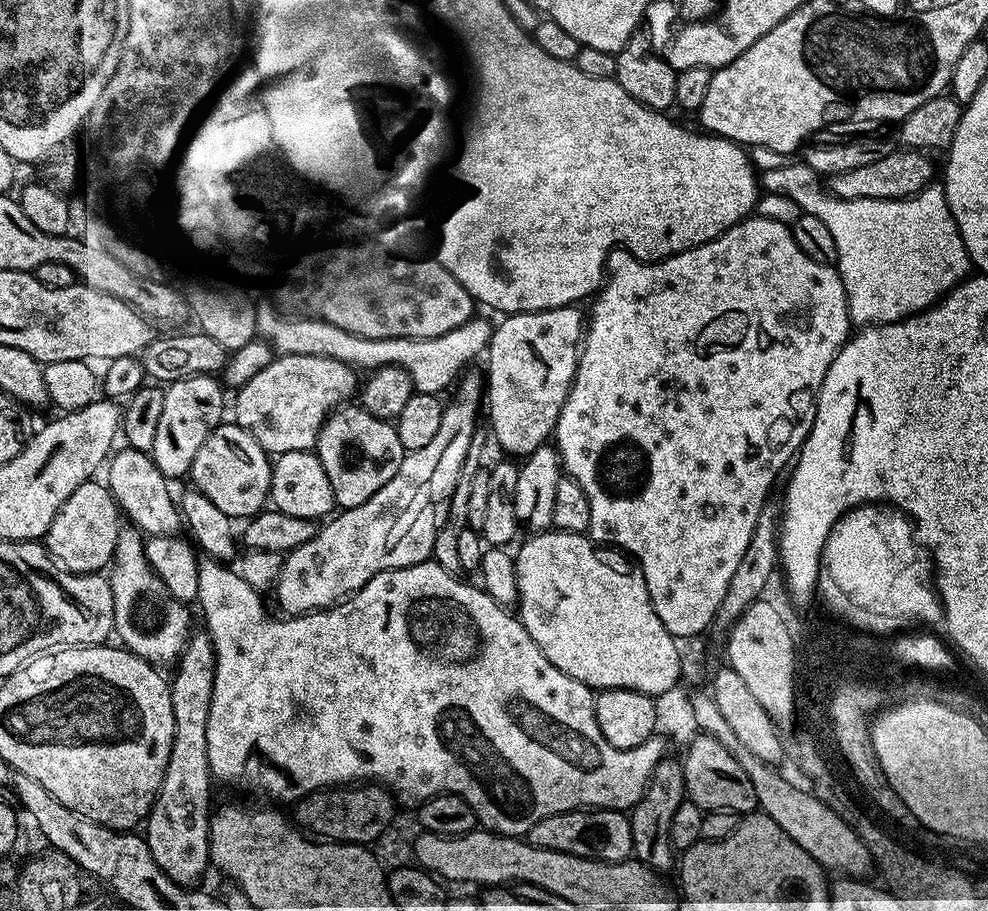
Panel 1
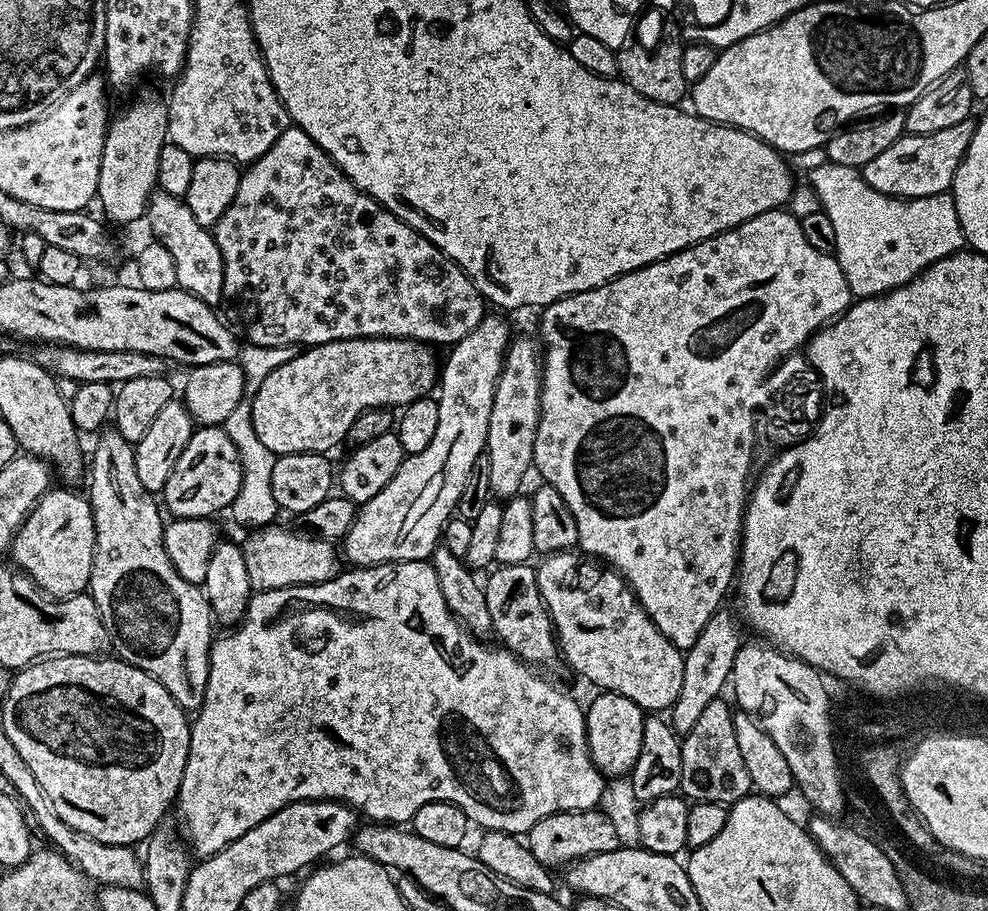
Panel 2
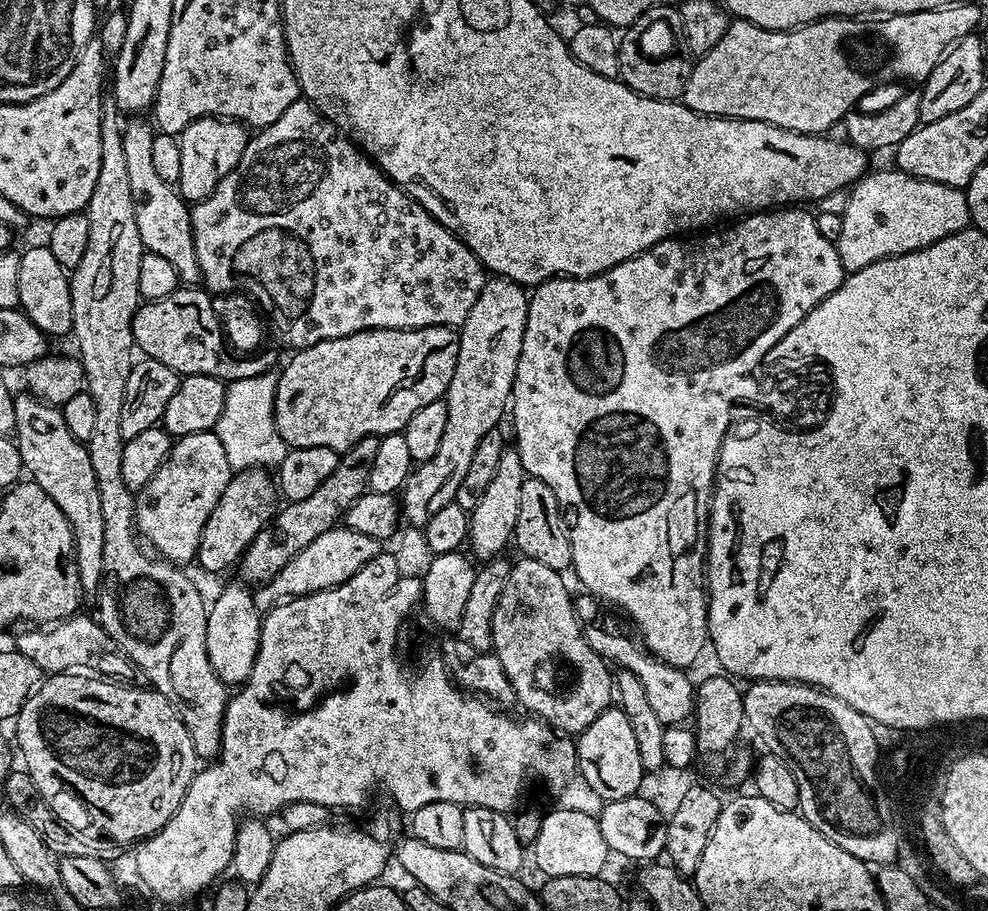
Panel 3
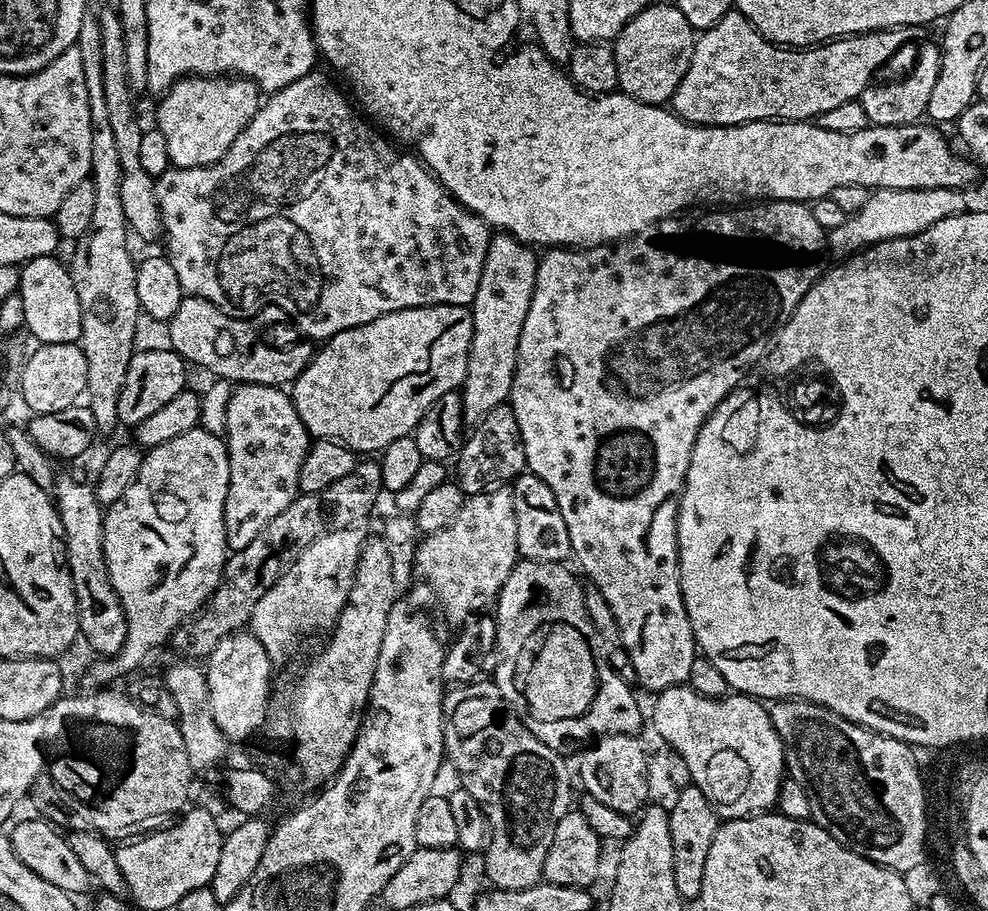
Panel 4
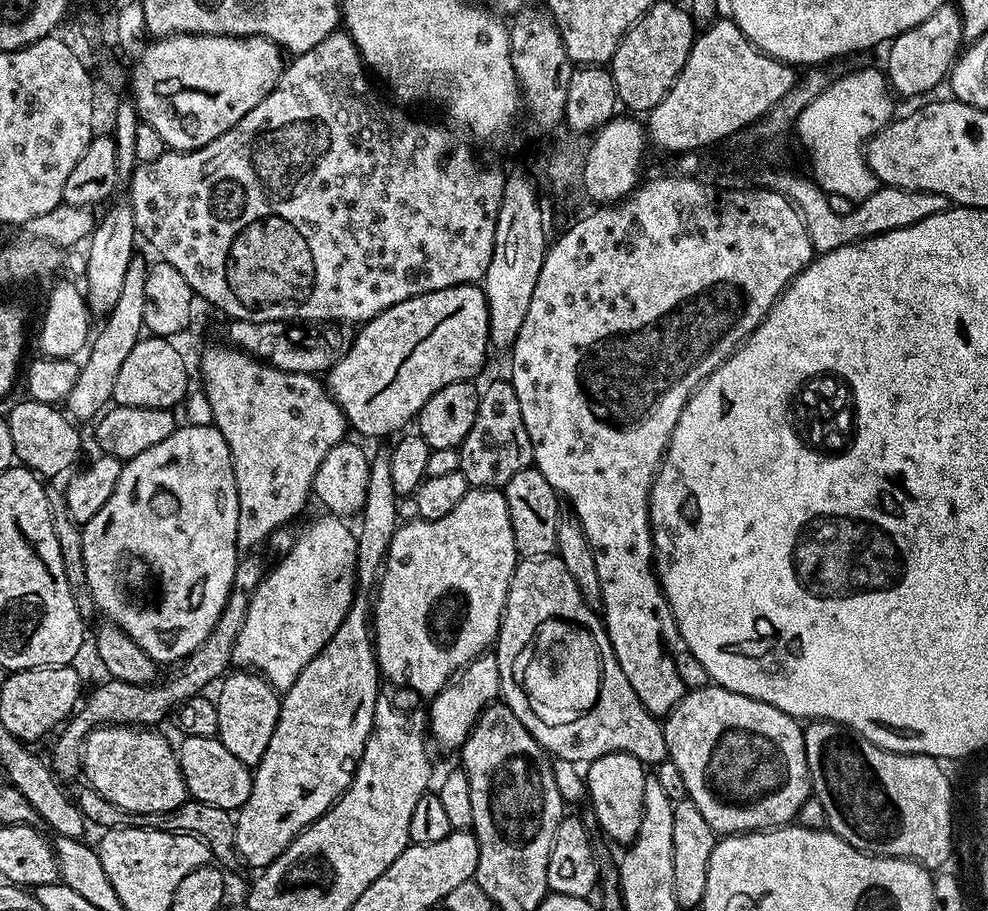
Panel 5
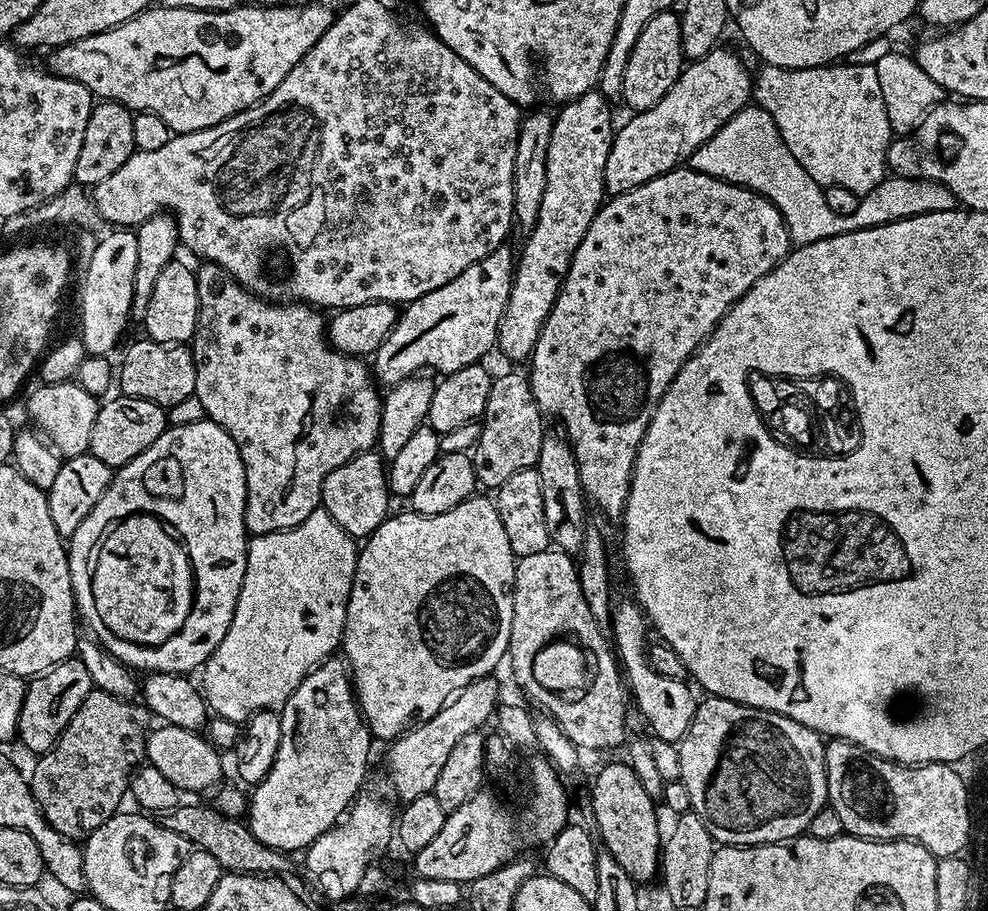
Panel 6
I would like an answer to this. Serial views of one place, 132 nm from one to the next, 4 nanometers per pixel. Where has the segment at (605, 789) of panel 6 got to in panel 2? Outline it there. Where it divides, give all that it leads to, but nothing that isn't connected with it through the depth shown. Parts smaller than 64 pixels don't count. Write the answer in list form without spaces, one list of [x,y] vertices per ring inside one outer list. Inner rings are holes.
[[[604,690],[596,695],[600,696],[593,698],[592,705],[587,705],[584,714],[592,760],[605,777],[627,777],[634,762],[638,762],[638,750],[642,750],[642,726],[646,713],[637,704],[630,702],[630,698],[617,692]]]

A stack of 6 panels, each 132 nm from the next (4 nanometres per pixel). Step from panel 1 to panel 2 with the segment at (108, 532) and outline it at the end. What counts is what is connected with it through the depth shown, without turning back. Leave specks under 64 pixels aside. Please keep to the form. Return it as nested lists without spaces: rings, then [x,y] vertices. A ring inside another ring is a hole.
[[[53,487],[41,500],[32,507],[32,513],[24,519],[22,525],[16,531],[16,537],[12,539],[10,549],[11,559],[15,567],[21,572],[28,573],[28,577],[49,596],[63,598],[65,596],[78,596],[87,589],[94,562],[94,550],[96,549],[96,527],[94,526],[94,514],[92,504],[87,495],[71,492],[71,487]]]

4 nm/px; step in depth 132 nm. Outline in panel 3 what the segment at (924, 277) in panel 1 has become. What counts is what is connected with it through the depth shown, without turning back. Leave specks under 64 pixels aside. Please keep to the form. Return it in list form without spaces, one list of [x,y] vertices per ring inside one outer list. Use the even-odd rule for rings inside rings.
[[[899,170],[891,171],[869,171],[848,192],[846,210],[842,216],[842,234],[835,241],[836,253],[840,256],[845,273],[862,270],[862,266],[870,266],[870,262],[878,262],[882,258],[925,248],[952,232],[961,232],[963,228],[969,227],[968,198],[961,189],[923,180]]]

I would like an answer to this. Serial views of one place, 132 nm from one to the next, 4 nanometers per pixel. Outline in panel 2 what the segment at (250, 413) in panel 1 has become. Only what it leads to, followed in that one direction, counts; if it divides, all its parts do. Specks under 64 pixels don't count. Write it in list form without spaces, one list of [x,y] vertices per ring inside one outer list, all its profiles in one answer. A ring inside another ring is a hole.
[[[363,336],[357,340],[335,340],[325,344],[314,344],[297,351],[296,357],[274,370],[274,374],[266,374],[262,386],[251,397],[252,421],[254,422],[254,434],[258,434],[258,442],[266,446],[276,457],[286,454],[302,454],[303,452],[318,452],[321,454],[331,453],[331,448],[336,448],[347,441],[350,426],[354,426],[354,418],[371,408],[391,408],[393,410],[403,409],[405,404],[420,400],[429,395],[437,387],[441,361],[436,361],[437,349],[431,344],[425,344],[423,340],[401,340],[389,336]]]

